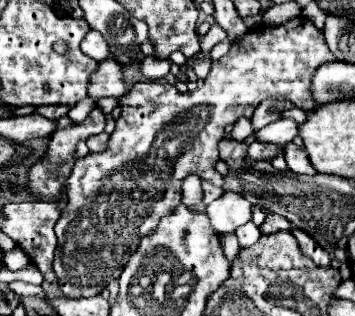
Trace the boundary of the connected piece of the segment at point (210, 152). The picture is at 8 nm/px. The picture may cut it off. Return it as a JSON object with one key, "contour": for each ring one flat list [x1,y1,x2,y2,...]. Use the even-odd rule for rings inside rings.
{"contour":[[292,18,288,20,286,24,280,24,280,26,260,26,258,30,250,30,246,32,240,40,236,40,230,48,230,52,226,56,222,56,218,62,212,64,212,70,208,74,208,78,204,80,202,86,198,86,194,92,178,92,174,84,168,84,168,82,144,82,144,84,132,84,130,90,120,98,120,118,116,120,116,128,110,136,110,142,108,142,108,150,104,150,102,154,88,154,86,158,82,160,76,160,74,168,72,168,72,174,68,176,66,180,66,196,68,196,68,204,66,208,62,210,62,216,60,220,56,222,56,236,58,236,58,248,56,248,56,256,54,256,54,272,56,272,56,278,58,278,58,288,62,292,66,292,66,296,74,296,74,298,88,298,88,296,96,296,98,292,102,292,110,280,116,280,126,262,130,260,130,256,136,252,140,240,148,234,152,234,156,230,156,226,160,224,160,220,168,214,168,212,174,212,176,206,180,206,180,200,182,200,182,180,190,174,196,174,200,180,208,180,212,182,214,186,224,186,224,178,216,172,216,162,218,162,218,142,222,138,222,130,226,124,234,124,238,118,246,116,246,118,252,118,252,112,254,108,264,100,264,98,288,98,292,100,298,108,308,112,316,106,316,102,310,98,310,80,312,80,312,74,314,70,324,64,324,62,334,62,336,58,332,56,332,52,328,50,328,44,324,40,324,34,308,20,308,18],[304,82,308,84,308,92,306,92,306,100,302,100,302,92,300,88,304,86]]}

